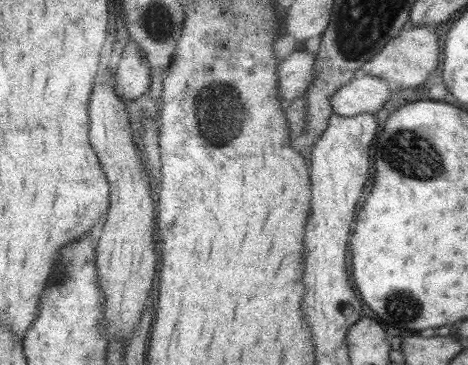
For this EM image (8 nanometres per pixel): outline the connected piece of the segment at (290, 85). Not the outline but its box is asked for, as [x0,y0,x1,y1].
[277,50,316,104]

